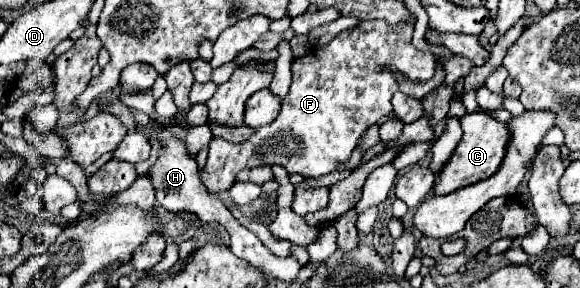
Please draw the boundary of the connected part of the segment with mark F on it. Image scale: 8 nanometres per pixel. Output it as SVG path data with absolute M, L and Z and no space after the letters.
M414 16L398 24L388 24L386 20L362 20L356 28L340 32L330 44L322 48L310 48L304 58L294 60L292 62L292 86L290 86L288 96L282 100L282 110L274 122L254 128L254 134L242 144L232 144L224 138L212 138L210 148L208 148L206 166L198 170L198 176L204 188L210 194L222 194L236 182L236 176L242 170L256 168L262 164L268 164L268 166L280 164L290 174L302 174L306 178L318 178L318 176L324 176L336 170L340 162L346 162L350 158L352 150L358 144L360 134L368 130L372 124L376 124L382 116L388 116L392 112L390 100L392 100L392 94L398 90L398 84L390 68L400 70L414 82L426 82L434 76L436 56L430 52L416 50L410 44L414 24L416 24Z

